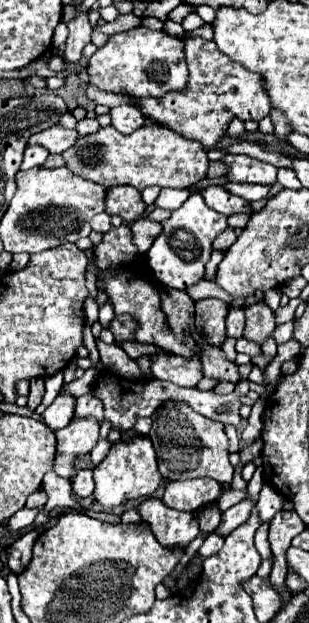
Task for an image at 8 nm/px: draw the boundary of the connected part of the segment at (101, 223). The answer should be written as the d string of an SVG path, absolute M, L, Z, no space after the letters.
M101 212L101 214L97 214L97 216L93 216L91 218L91 228L95 230L95 232L107 232L109 228L111 228L111 216L107 214L107 212Z

